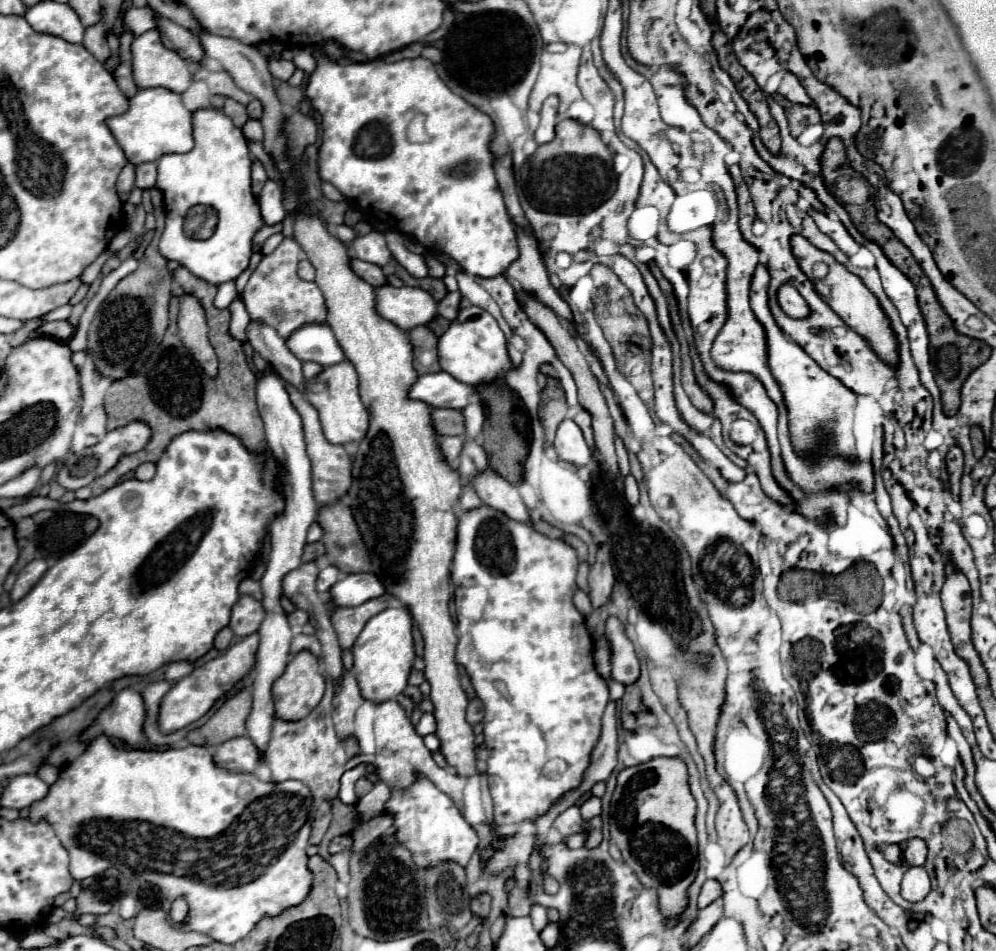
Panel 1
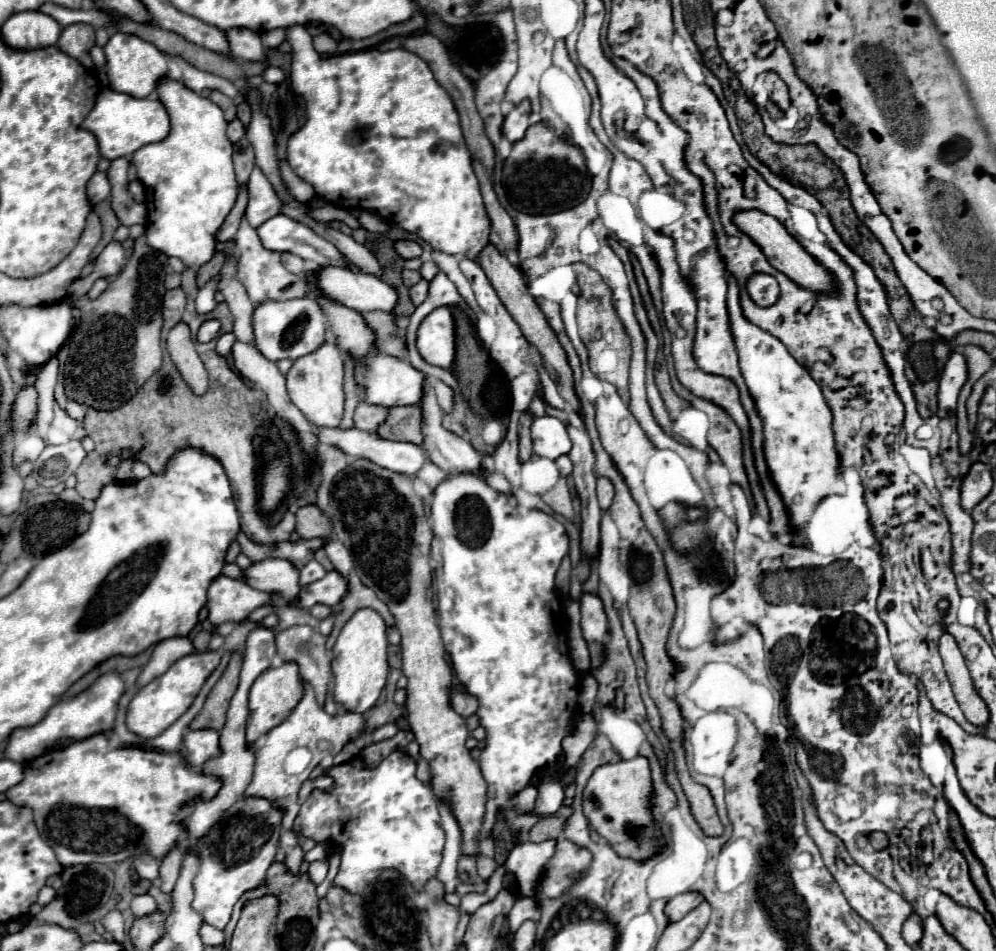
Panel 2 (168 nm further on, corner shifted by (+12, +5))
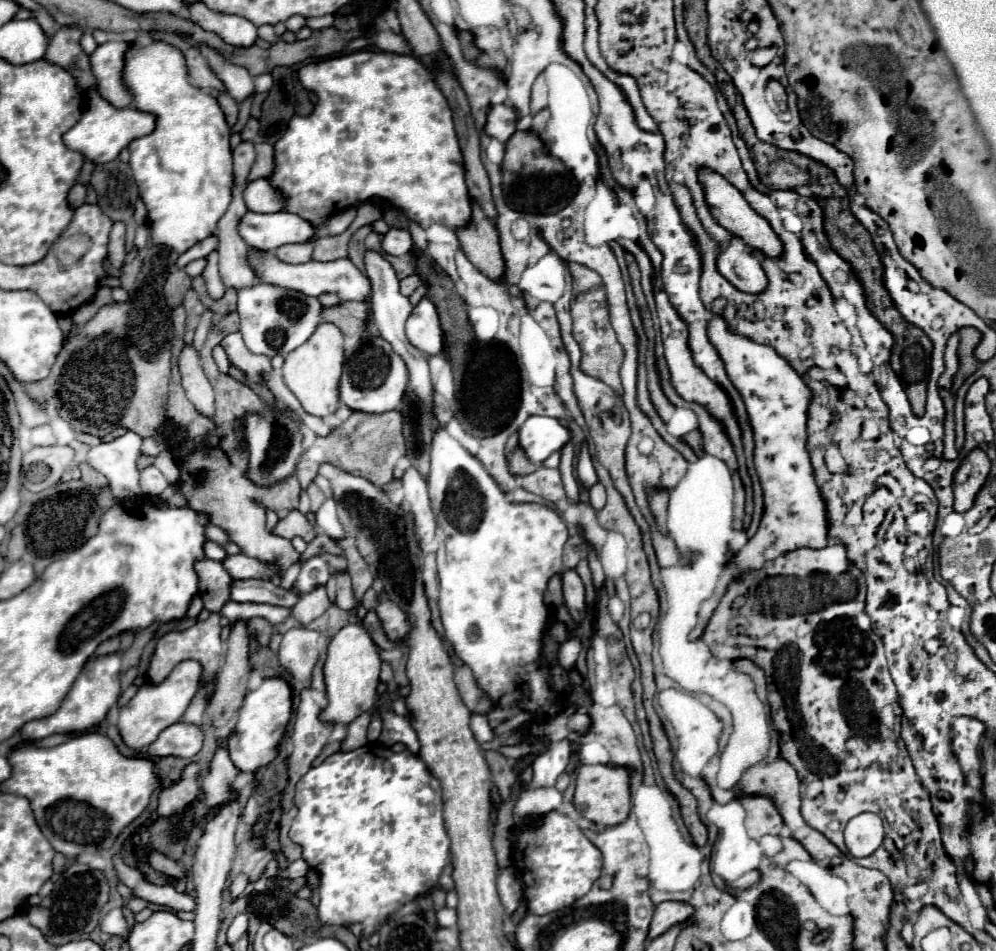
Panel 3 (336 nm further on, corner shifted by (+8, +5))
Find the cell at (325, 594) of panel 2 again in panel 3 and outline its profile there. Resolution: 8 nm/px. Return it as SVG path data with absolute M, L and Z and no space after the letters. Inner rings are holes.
M233 580L231 584L231 600L235 602L259 602L293 608L299 598L301 594L293 588L283 590L271 580Z

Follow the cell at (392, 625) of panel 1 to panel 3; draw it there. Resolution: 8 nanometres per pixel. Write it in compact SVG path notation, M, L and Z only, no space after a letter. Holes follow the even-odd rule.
M359 612L359 622L351 622L343 626L333 638L327 648L327 662L325 662L325 684L327 684L327 698L329 704L321 712L321 720L333 724L349 724L357 716L371 712L377 700L377 684L381 674L381 658L371 634L363 626L363 614Z

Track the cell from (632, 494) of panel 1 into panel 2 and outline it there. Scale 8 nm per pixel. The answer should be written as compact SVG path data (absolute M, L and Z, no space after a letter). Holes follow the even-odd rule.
M599 478L597 480L597 498L599 498L599 506L603 508L603 510L607 510L609 506L611 506L611 502L613 502L613 484L609 482L609 480L605 480L605 478Z

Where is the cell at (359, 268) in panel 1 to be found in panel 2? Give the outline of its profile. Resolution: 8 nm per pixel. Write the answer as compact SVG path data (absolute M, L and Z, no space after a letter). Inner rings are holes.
M277 214L265 220L257 228L257 234L265 248L297 254L303 260L309 260L309 264L313 266L317 264L345 266L347 264L345 256L341 256L341 252L337 252L337 248L331 242L327 242L307 224L297 222L285 214Z

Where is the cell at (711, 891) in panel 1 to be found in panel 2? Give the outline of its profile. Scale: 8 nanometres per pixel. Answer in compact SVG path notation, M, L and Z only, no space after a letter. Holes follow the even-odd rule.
M685 892L681 896L675 896L673 900L669 900L665 904L665 914L669 918L669 922L677 922L681 920L687 912L691 912L693 908L697 908L705 898L699 892Z

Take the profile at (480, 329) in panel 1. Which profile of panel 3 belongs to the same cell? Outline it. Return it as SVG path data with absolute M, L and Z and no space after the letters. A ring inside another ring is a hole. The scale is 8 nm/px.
M423 298L407 320L407 338L427 356L443 354L443 330L439 324L437 308L431 300Z

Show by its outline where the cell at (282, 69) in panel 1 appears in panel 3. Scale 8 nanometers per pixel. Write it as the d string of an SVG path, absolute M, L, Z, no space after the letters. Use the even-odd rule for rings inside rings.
M201 2L189 4L189 18L193 22L197 22L203 30L215 32L217 36L221 36L231 46L249 48L257 40L257 28L249 20L245 20L241 16L213 12Z

